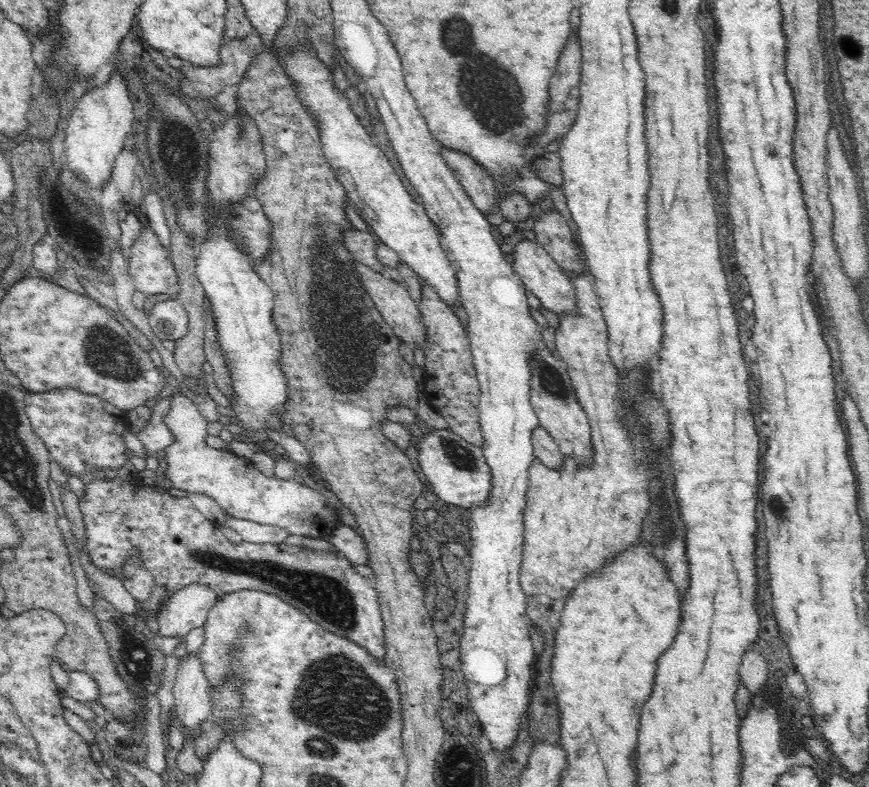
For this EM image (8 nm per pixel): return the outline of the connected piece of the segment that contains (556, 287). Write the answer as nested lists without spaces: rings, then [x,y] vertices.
[[[522,239],[513,249],[513,269],[524,283],[526,289],[531,290],[544,307],[556,314],[571,313],[575,309],[575,287],[572,285],[570,273],[548,254],[548,251],[536,240]]]

